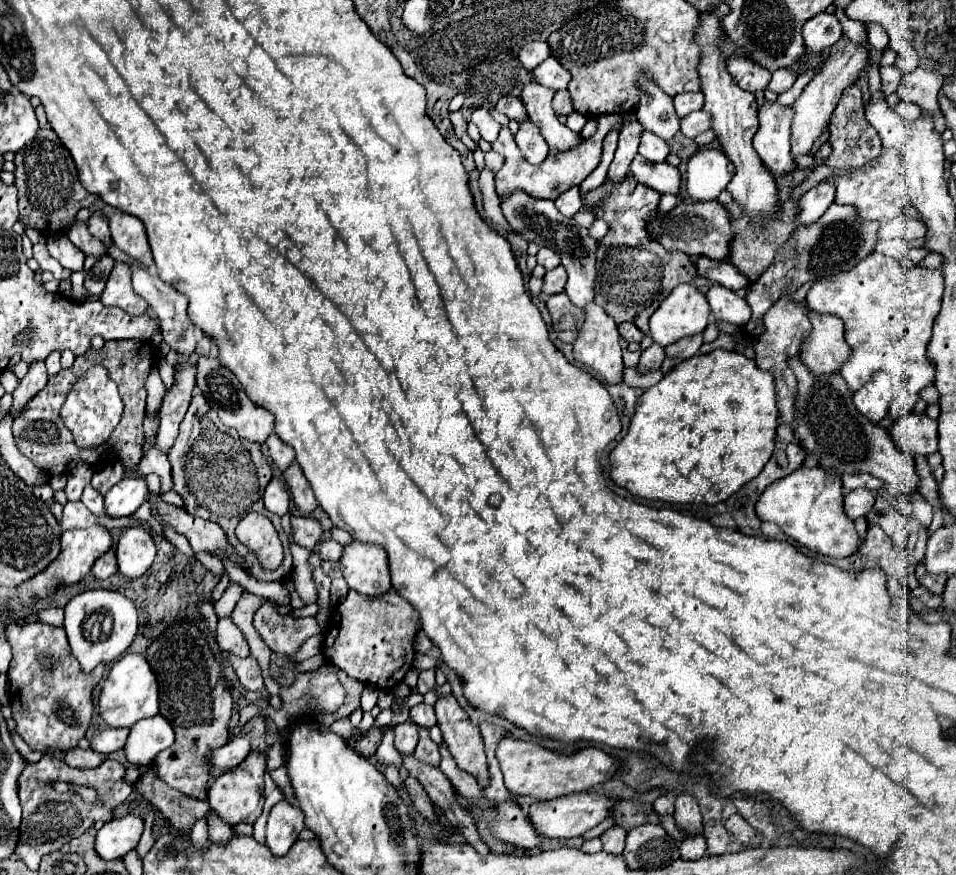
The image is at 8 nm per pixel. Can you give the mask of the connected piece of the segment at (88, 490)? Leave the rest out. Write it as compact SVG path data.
M91 484L85 486L83 496L81 496L81 502L83 502L93 514L97 514L97 516L103 514L103 496L101 496Z

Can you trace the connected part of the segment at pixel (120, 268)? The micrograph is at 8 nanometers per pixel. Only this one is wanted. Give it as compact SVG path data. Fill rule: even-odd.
M123 262L115 264L115 268L107 280L107 286L101 294L101 302L105 306L117 306L129 314L143 314L149 308L145 304L145 300L141 300L141 296L137 296L133 292L129 264L123 264Z

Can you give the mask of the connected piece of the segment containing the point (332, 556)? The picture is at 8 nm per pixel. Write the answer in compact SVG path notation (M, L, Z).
M327 540L327 542L321 542L319 546L319 556L321 560L339 560L343 554L343 546L333 542L333 540Z

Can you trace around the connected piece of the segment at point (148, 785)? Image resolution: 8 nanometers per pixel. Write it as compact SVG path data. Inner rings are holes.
M153 766L145 768L141 778L137 780L137 792L147 798L157 810L163 812L167 822L177 830L191 830L191 826L199 818L207 818L209 804L195 800L187 794L181 794L179 790L169 788L159 776Z

